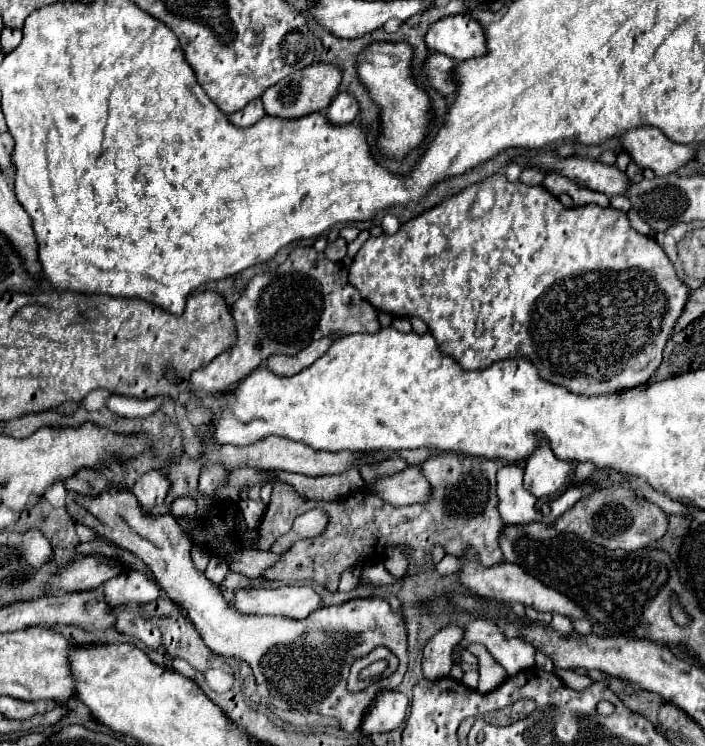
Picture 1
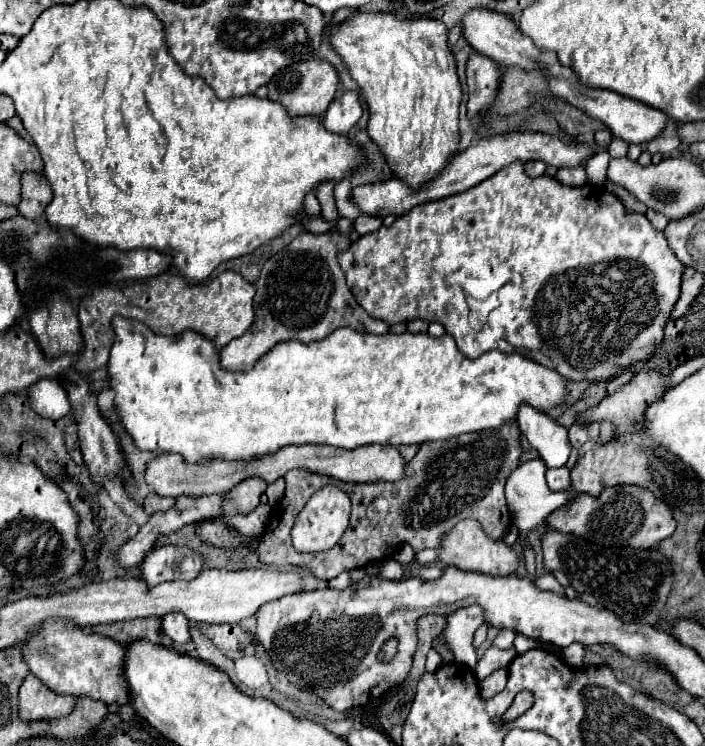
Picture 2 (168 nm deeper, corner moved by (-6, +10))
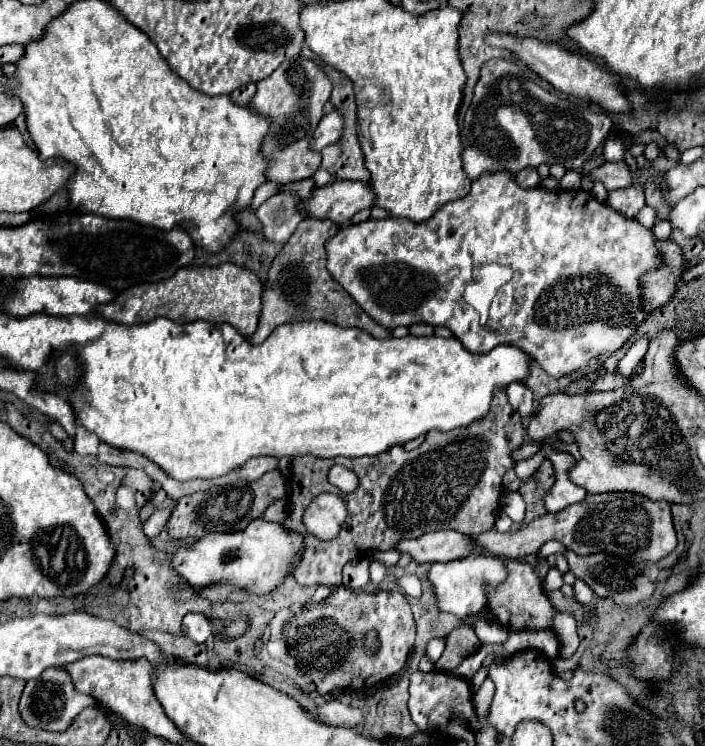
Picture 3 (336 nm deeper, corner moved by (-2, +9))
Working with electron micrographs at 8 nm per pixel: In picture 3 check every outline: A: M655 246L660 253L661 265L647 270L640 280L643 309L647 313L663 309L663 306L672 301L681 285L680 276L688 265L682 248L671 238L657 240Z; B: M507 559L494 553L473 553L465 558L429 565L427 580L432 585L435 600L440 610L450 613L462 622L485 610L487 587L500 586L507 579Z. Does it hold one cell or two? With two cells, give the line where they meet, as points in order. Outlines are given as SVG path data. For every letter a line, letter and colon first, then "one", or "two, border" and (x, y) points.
A: one
B: one

